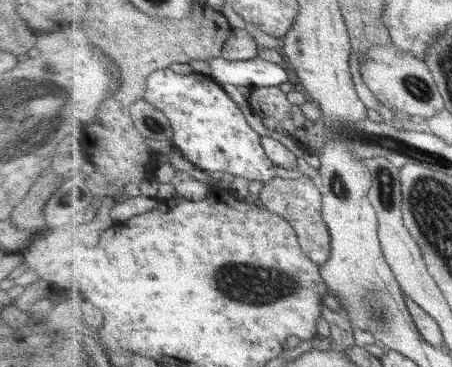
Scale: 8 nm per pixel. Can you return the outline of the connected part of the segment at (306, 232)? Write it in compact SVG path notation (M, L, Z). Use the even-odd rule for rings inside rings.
M303 175L295 179L275 176L260 190L259 198L263 207L291 222L291 226L300 237L305 254L317 265L325 266L331 258L332 239L324 218L324 204L318 181Z

